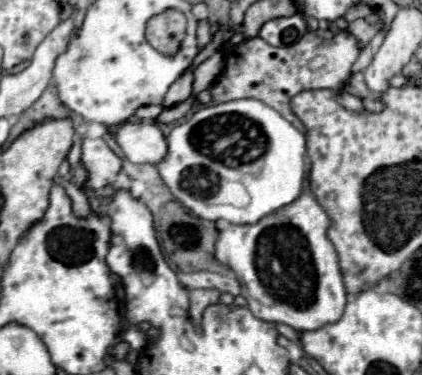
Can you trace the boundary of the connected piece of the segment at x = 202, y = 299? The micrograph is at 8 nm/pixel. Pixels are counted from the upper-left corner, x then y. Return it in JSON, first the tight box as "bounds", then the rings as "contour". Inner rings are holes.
{"bounds":[189,290,219,326],"contour":[[[189,290],[189,300],[191,300],[191,306],[189,306],[189,320],[191,324],[199,326],[201,324],[201,314],[207,306],[211,304],[217,304],[219,300],[219,292],[217,290]]]}

